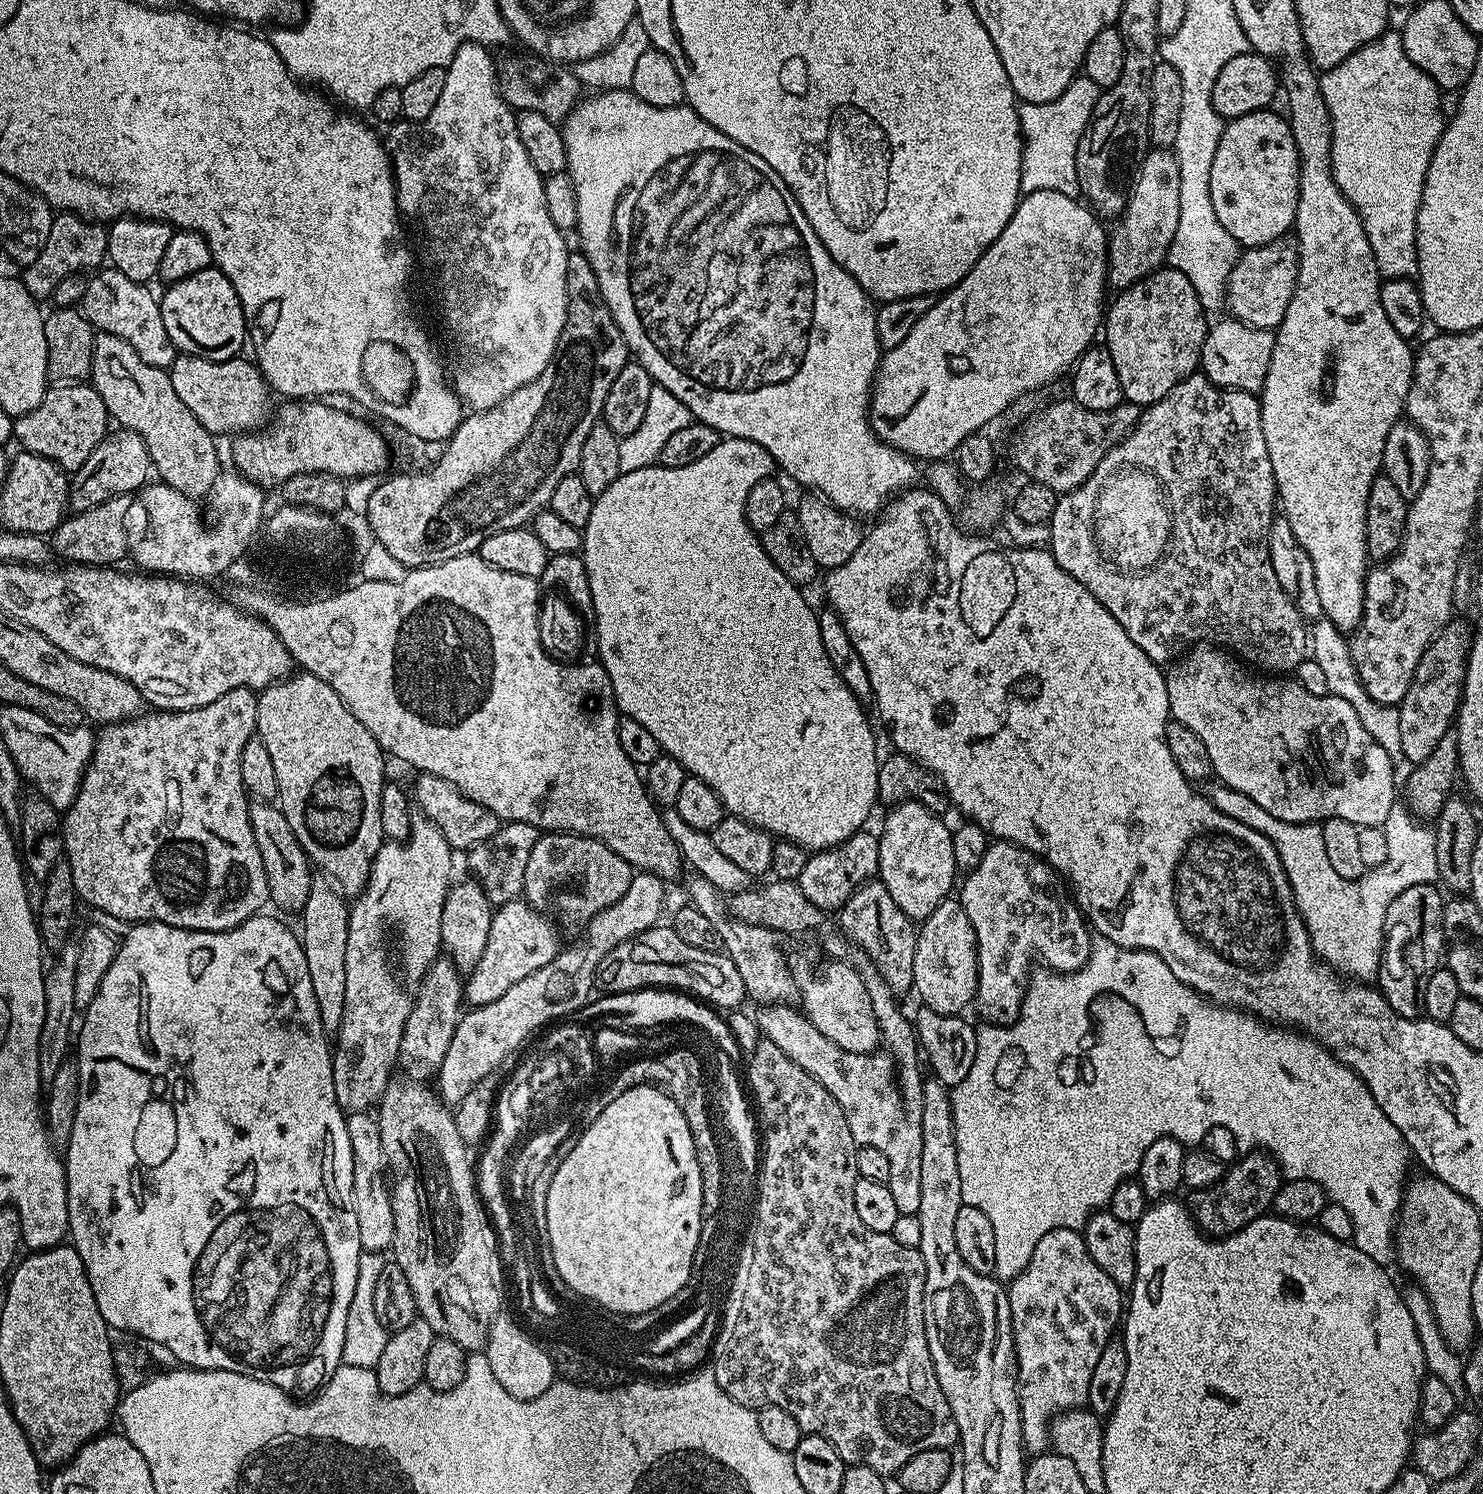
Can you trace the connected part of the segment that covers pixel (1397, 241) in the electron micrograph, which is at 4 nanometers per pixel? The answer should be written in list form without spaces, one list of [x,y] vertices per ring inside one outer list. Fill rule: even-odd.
[[[1385,31],[1376,40],[1354,50],[1354,54],[1338,66],[1327,69],[1320,76],[1320,89],[1332,123],[1330,162],[1334,182],[1352,203],[1358,218],[1362,218],[1381,277],[1402,280],[1416,276],[1418,206],[1422,202],[1430,158],[1444,133],[1446,112],[1444,116],[1444,108],[1440,105],[1441,89],[1418,66],[1414,66],[1414,62],[1410,62],[1400,32],[1392,31]]]

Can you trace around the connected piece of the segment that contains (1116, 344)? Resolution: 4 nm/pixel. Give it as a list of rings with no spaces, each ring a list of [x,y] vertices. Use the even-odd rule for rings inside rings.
[[[1161,266],[1117,296],[1102,324],[1103,343],[1114,358],[1125,401],[1141,406],[1157,404],[1180,380],[1199,369],[1209,317],[1194,294],[1194,286],[1190,286],[1190,278],[1177,268]]]

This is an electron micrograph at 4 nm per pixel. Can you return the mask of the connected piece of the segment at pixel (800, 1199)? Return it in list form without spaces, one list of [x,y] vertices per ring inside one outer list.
[[[767,1038],[761,1039],[759,1048],[751,1053],[748,1064],[748,1084],[746,1080],[746,1088],[756,1099],[754,1108],[760,1111],[760,1128],[764,1131],[764,1148],[762,1144],[762,1156],[764,1152],[764,1161],[760,1160],[758,1171],[764,1175],[764,1197],[760,1200],[760,1228],[756,1228],[756,1244],[752,1244],[752,1248],[748,1248],[748,1256],[744,1256],[744,1268],[740,1268],[740,1277],[736,1280],[736,1296],[732,1296],[732,1306],[727,1309],[726,1318],[719,1321],[718,1331],[716,1334],[716,1343],[712,1346],[712,1354],[710,1357],[710,1371],[714,1374],[714,1378],[718,1382],[718,1386],[730,1398],[734,1398],[734,1402],[738,1402],[742,1406],[759,1410],[768,1404],[770,1406],[778,1406],[781,1410],[787,1410],[790,1415],[798,1421],[798,1426],[806,1434],[821,1436],[826,1438],[826,1442],[830,1442],[830,1446],[834,1446],[834,1450],[838,1450],[838,1454],[844,1459],[845,1465],[861,1464],[870,1470],[879,1472],[881,1476],[888,1478],[890,1474],[899,1473],[902,1466],[906,1466],[906,1462],[910,1462],[910,1458],[914,1458],[914,1454],[922,1454],[922,1450],[930,1450],[931,1448],[951,1449],[959,1441],[960,1431],[954,1422],[954,1414],[950,1410],[950,1402],[946,1402],[946,1394],[942,1394],[942,1386],[938,1386],[938,1378],[934,1370],[934,1362],[930,1358],[930,1346],[926,1338],[926,1330],[924,1329],[924,1279],[926,1278],[926,1266],[919,1248],[907,1248],[906,1246],[898,1246],[898,1242],[894,1242],[891,1234],[886,1232],[875,1232],[874,1230],[866,1230],[866,1226],[862,1226],[862,1218],[858,1218],[858,1210],[854,1210],[854,1186],[858,1179],[858,1166],[856,1165],[856,1150],[858,1147],[858,1136],[850,1130],[850,1126],[844,1117],[842,1106],[838,1106],[838,1102],[830,1095],[827,1090],[818,1083],[810,1074],[806,1074],[806,1070],[802,1066],[795,1064],[790,1058],[786,1058],[786,1054],[782,1054],[782,1050],[778,1050],[778,1046],[774,1046],[774,1042]]]

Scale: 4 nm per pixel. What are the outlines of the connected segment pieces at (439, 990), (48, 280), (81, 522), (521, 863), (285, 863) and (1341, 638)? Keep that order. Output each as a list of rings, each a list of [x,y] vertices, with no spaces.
[[[437,959],[424,975],[410,1018],[406,1018],[406,1030],[400,1043],[400,1060],[408,1063],[416,1072],[435,1073],[442,1058],[446,1058],[450,1038],[454,1038],[454,1030],[462,1015],[460,1004],[462,1005],[461,973],[456,971],[456,965],[451,960]]]
[[[61,211],[53,215],[50,238],[46,238],[42,254],[38,254],[38,258],[34,258],[34,262],[30,262],[23,269],[22,283],[31,296],[44,302],[51,297],[54,286],[58,286],[62,278],[87,273],[87,268],[99,269],[105,263],[107,255],[108,229],[103,223],[85,220],[75,212]]]
[[[115,496],[98,506],[94,506],[85,512],[77,512],[69,515],[60,521],[56,531],[51,533],[50,544],[58,555],[62,556],[63,561],[71,562],[76,566],[116,566],[119,560],[129,555],[128,551],[128,511],[130,500],[128,496]]]
[[[509,820],[501,823],[500,829],[481,844],[475,844],[467,849],[468,868],[471,875],[482,886],[486,898],[493,906],[499,906],[517,899],[523,893],[526,866],[530,863],[530,850],[539,842],[541,829],[530,822]]]
[[[256,802],[249,807],[250,826],[254,830],[254,842],[258,842],[258,854],[262,854],[262,866],[266,870],[266,882],[268,883],[268,899],[274,905],[277,904],[284,912],[303,913],[306,906],[306,898],[310,898],[310,890],[314,883],[313,865],[310,863],[298,838],[294,838],[294,830],[290,830],[290,822],[286,822],[286,814],[280,812],[279,807],[272,802]]]
[[[1319,617],[1319,621],[1310,628],[1310,652],[1313,660],[1318,662],[1325,673],[1326,684],[1331,695],[1342,698],[1354,707],[1355,713],[1362,720],[1366,730],[1388,754],[1395,765],[1400,766],[1405,763],[1402,754],[1402,737],[1399,735],[1399,725],[1401,722],[1399,707],[1395,705],[1380,704],[1374,702],[1367,694],[1361,684],[1360,676],[1357,674],[1356,665],[1352,661],[1352,653],[1348,648],[1348,640],[1345,633],[1340,632],[1330,620],[1325,617]]]

